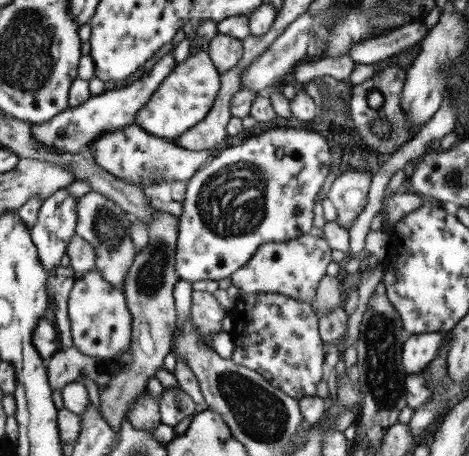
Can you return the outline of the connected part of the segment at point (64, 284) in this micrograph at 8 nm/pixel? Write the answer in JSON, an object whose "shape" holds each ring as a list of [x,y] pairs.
{"shape":[[[68,265],[58,266],[55,269],[55,283],[52,293],[52,301],[55,305],[54,318],[61,349],[73,345],[71,336],[71,323],[68,317],[68,299],[75,282],[74,269]]]}

